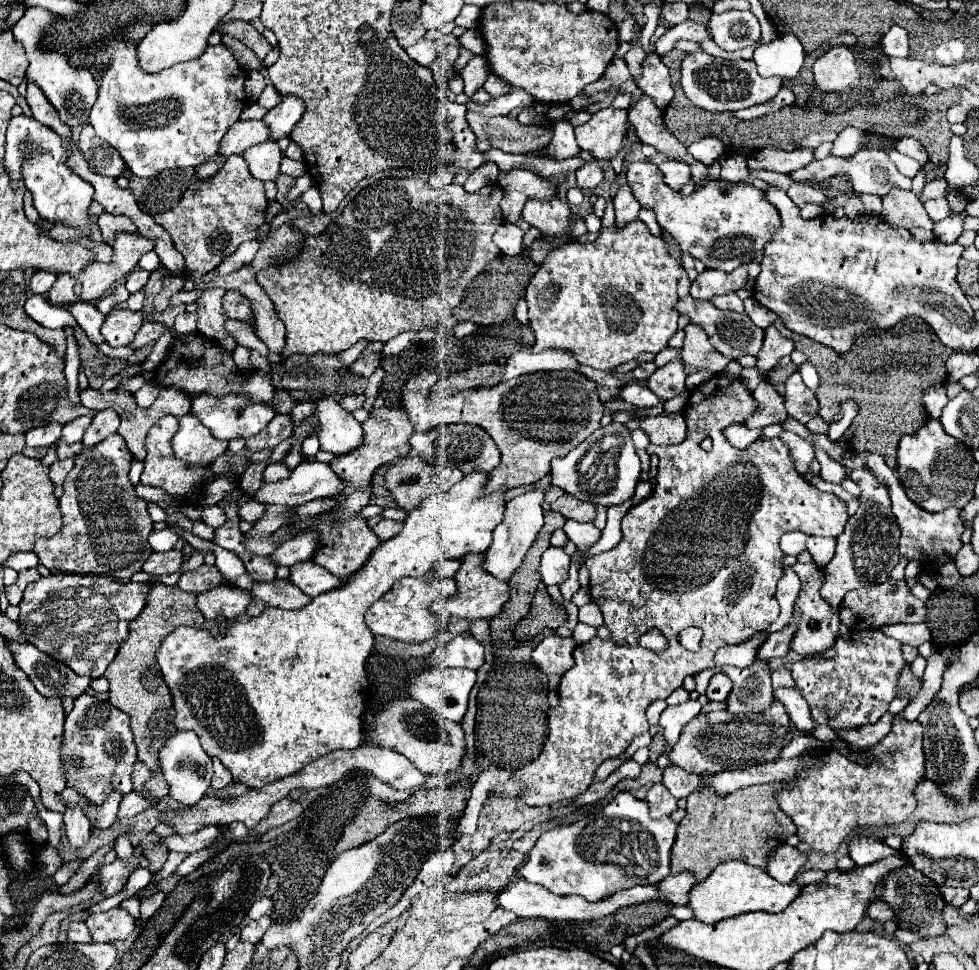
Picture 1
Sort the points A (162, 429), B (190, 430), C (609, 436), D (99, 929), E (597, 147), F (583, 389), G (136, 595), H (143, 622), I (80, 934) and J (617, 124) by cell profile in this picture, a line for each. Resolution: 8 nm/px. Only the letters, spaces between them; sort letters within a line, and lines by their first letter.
A
B
C
D
E J
F
G
H
I

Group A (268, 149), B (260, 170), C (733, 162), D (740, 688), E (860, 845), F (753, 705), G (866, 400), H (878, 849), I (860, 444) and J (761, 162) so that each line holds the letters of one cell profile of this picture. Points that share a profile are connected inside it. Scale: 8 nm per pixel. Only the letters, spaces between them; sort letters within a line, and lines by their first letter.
A B
C
D F
E H
G I
J

